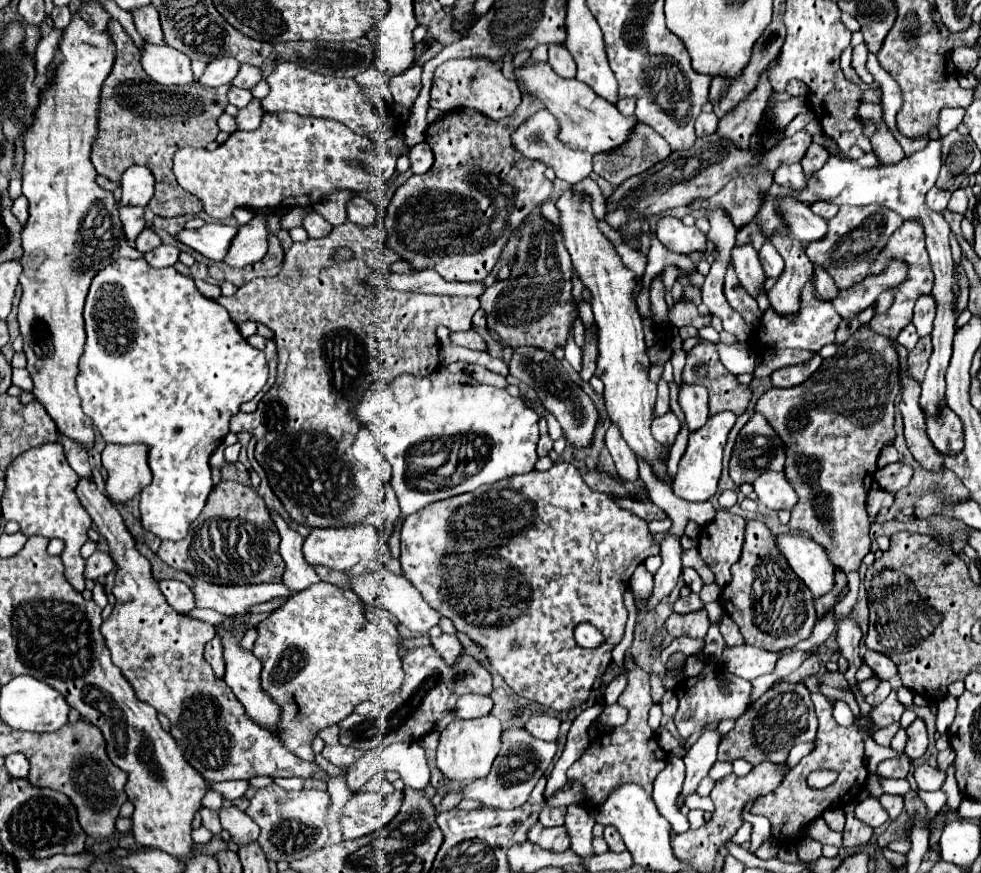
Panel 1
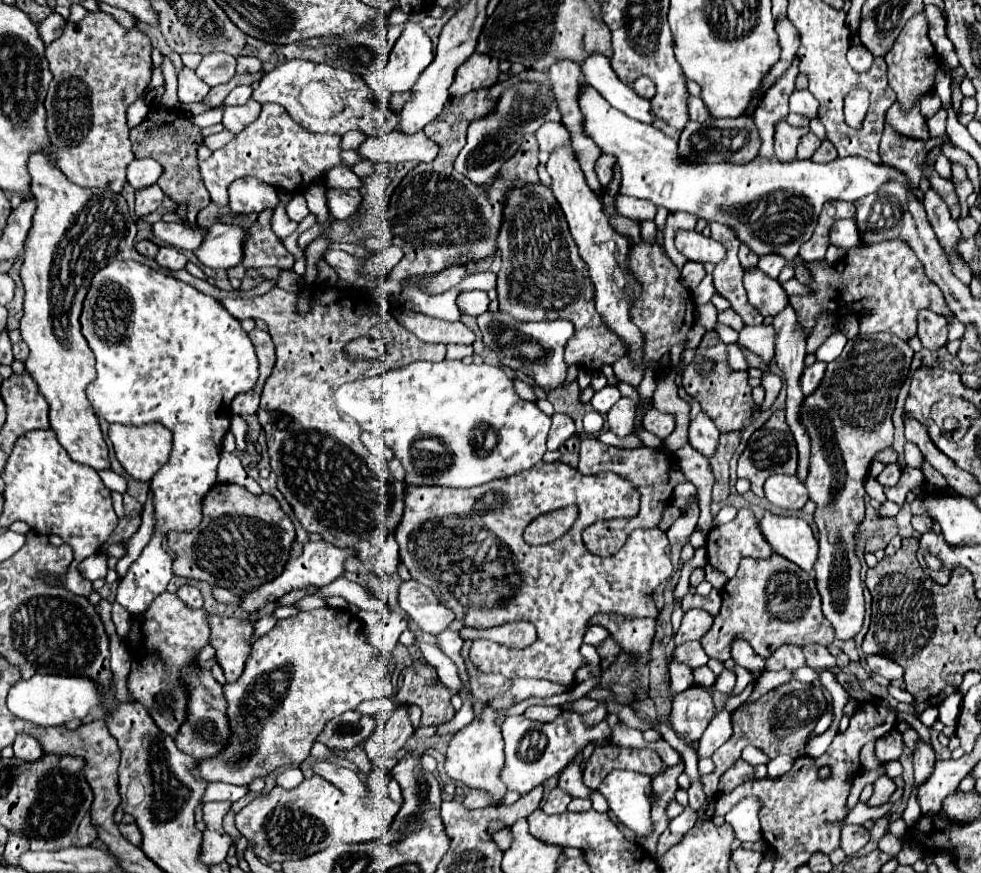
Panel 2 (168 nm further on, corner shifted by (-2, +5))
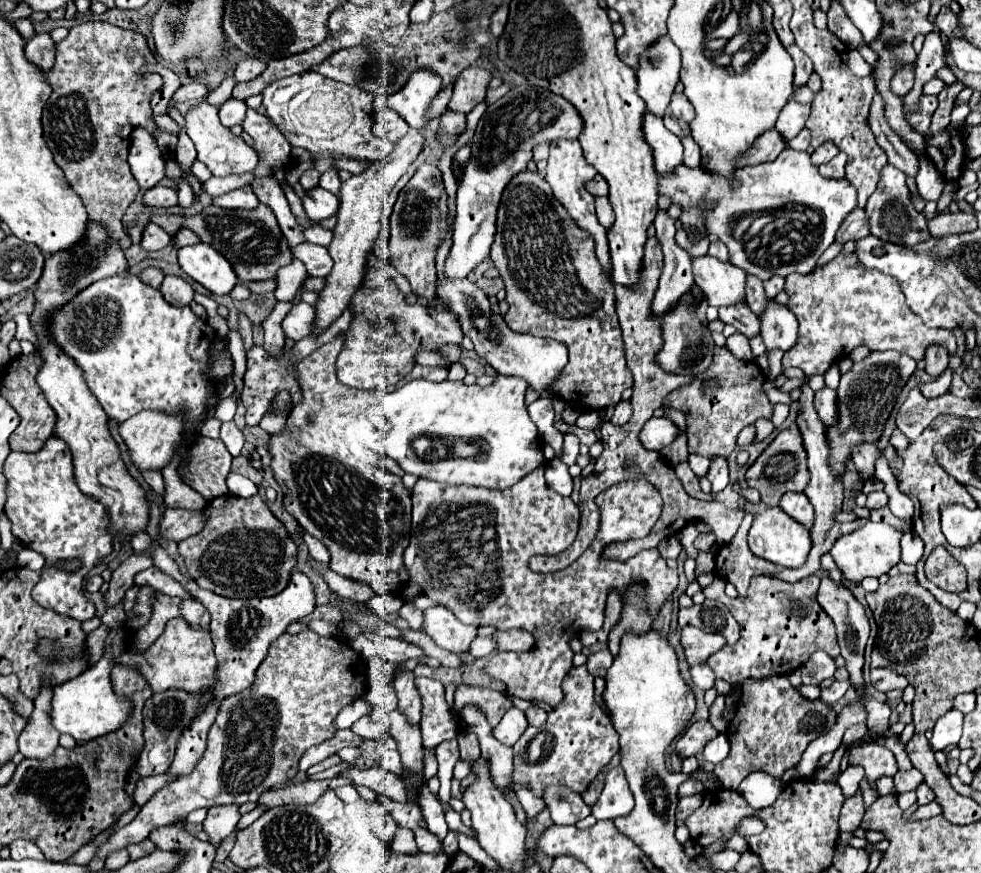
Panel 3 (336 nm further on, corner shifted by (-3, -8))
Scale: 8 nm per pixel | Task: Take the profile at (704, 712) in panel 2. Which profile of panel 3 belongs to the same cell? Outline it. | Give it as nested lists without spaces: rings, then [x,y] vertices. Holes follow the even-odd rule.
[[[699,719],[693,721],[687,731],[683,731],[683,735],[679,735],[679,739],[675,741],[675,753],[679,757],[691,757],[691,755],[699,755],[705,747],[705,743],[709,739],[715,739],[719,735],[719,731],[707,721],[707,719]]]

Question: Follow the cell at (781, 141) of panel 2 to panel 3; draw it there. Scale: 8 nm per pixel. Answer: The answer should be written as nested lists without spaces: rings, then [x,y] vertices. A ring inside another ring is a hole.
[[[789,101],[779,113],[775,129],[783,135],[783,141],[789,143],[805,127],[807,117],[809,117],[809,105],[799,105],[797,101]]]

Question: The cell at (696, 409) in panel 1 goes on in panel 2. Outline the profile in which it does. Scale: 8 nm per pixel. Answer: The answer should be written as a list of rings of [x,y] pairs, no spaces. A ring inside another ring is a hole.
[[[698,414],[696,420],[690,422],[690,436],[688,442],[694,450],[698,450],[702,456],[712,458],[718,450],[718,428],[714,426],[714,422],[710,422],[710,418],[706,418],[706,414]]]

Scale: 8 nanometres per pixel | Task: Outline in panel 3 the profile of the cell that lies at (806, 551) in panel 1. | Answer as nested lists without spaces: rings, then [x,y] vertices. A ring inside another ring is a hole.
[[[769,507],[763,513],[755,515],[753,519],[753,527],[749,531],[749,549],[753,551],[753,555],[763,557],[771,563],[777,563],[789,569],[799,569],[803,567],[811,551],[811,535],[801,523],[785,515],[779,507]]]

